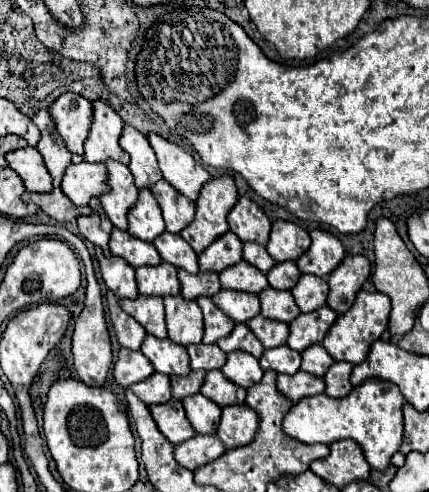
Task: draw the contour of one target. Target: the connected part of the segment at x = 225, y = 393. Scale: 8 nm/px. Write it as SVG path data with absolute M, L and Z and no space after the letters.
M210 371L206 373L206 381L202 383L200 393L208 399L212 399L214 403L218 403L220 407L224 405L234 405L234 403L244 403L246 397L246 389L242 389L240 385L234 385L230 379L226 379L222 375L222 371Z

